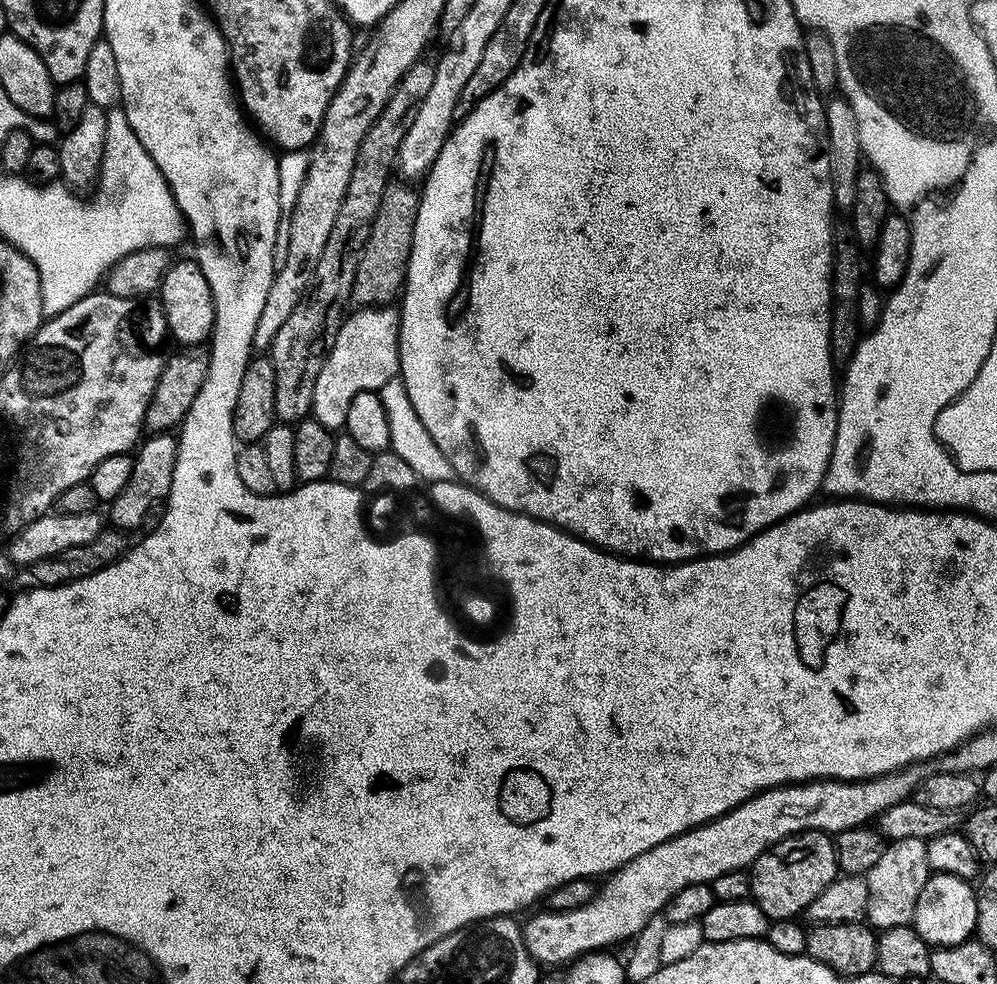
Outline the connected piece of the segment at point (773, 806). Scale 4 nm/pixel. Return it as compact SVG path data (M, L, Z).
M913 766L873 780L809 780L807 784L783 784L780 788L759 792L725 816L678 834L654 846L654 850L646 850L646 854L638 854L638 858L611 873L586 906L565 912L543 910L528 921L525 919L522 924L524 949L537 965L560 966L556 964L567 965L587 953L611 949L611 944L622 940L631 941L650 918L663 913L666 902L670 902L678 890L695 884L711 884L722 878L722 874L745 871L766 849L787 836L799 832L835 834L865 827L890 806L915 793L922 779L920 771Z

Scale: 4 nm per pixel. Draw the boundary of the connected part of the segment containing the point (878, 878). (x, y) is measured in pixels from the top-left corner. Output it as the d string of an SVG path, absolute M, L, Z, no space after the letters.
M918 838L891 841L885 847L882 858L878 858L874 870L870 870L866 877L870 886L867 923L876 930L911 925L912 915L918 906L918 894L922 894L922 886L926 886L929 875L925 841Z

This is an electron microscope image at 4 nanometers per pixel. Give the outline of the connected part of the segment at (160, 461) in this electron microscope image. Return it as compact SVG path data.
M157 432L147 438L149 440L145 439L132 456L134 470L130 470L130 482L126 482L122 494L118 494L118 498L114 498L107 505L107 523L125 534L132 534L135 528L143 529L144 519L150 506L167 498L174 482L177 437L166 432Z

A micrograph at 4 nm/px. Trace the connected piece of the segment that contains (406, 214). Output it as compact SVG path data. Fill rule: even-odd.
M389 183L386 194L382 194L378 214L374 214L374 226L370 226L370 238L366 238L362 258L358 258L358 274L354 274L352 287L353 305L391 305L401 295L404 280L408 276L408 263L414 246L414 226L418 222L420 192L407 183L396 183Z

